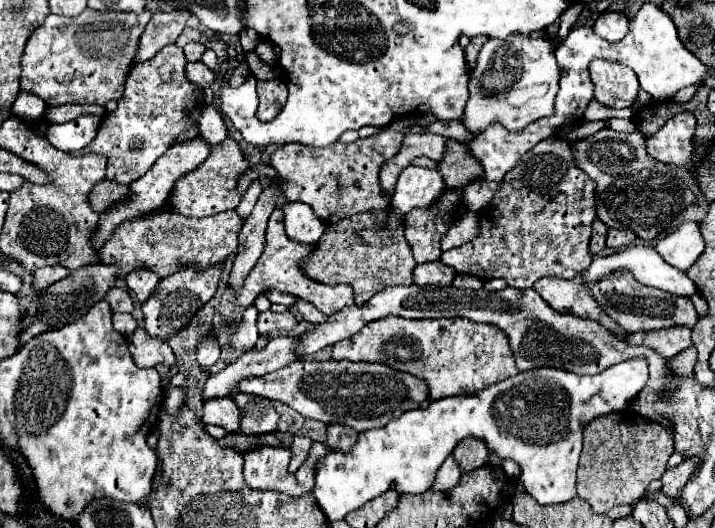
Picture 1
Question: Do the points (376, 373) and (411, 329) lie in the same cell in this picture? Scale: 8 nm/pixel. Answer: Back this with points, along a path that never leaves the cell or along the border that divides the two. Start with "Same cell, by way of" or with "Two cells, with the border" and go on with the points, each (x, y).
Two cells, with the border (331, 359), (387, 364), (388, 366), (394, 368)

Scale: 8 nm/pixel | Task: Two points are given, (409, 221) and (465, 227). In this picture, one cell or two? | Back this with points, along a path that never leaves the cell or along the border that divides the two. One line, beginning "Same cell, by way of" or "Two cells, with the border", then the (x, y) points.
Two cells, with the border (443, 251), (441, 249), (441, 241), (445, 233), (448, 233), (450, 226), (468, 211)

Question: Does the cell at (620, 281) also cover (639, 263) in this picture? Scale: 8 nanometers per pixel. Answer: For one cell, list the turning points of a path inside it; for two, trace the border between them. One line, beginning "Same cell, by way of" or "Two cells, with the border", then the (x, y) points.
Two cells, with the border (602, 279), (611, 276), (614, 272), (626, 271), (632, 273), (634, 275), (634, 278), (638, 282), (640, 282), (640, 284), (645, 284), (650, 287)

